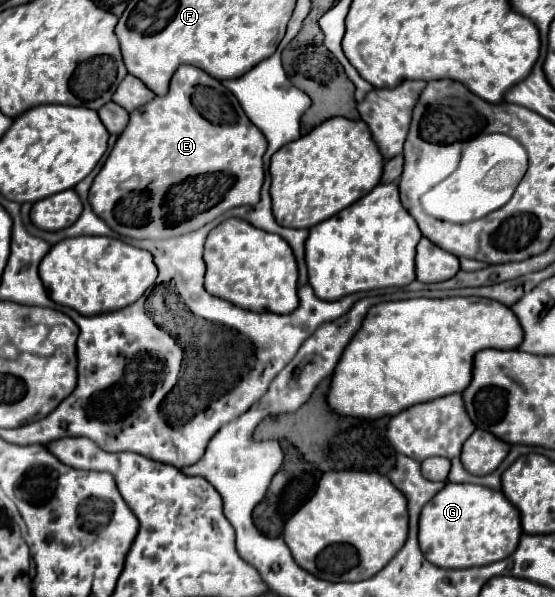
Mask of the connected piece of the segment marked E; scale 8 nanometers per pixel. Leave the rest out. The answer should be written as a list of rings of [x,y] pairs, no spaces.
[[[179,66],[171,78],[169,92],[153,98],[145,108],[131,114],[129,126],[119,136],[115,148],[105,160],[101,172],[91,186],[91,208],[121,236],[127,238],[165,238],[165,228],[179,226],[197,214],[213,210],[213,218],[237,206],[253,206],[259,200],[263,184],[263,154],[267,140],[247,116],[239,116],[233,124],[213,124],[205,120],[191,104],[191,88],[197,84],[221,84],[195,66]]]

